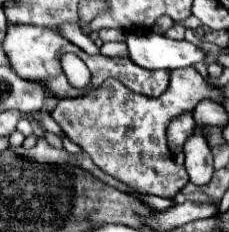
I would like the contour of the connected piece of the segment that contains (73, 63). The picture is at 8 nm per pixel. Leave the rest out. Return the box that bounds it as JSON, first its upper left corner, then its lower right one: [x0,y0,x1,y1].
[60,54,92,89]

